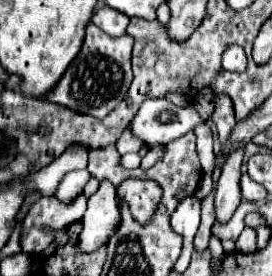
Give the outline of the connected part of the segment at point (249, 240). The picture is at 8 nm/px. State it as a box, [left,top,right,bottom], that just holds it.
[236,227,256,251]

